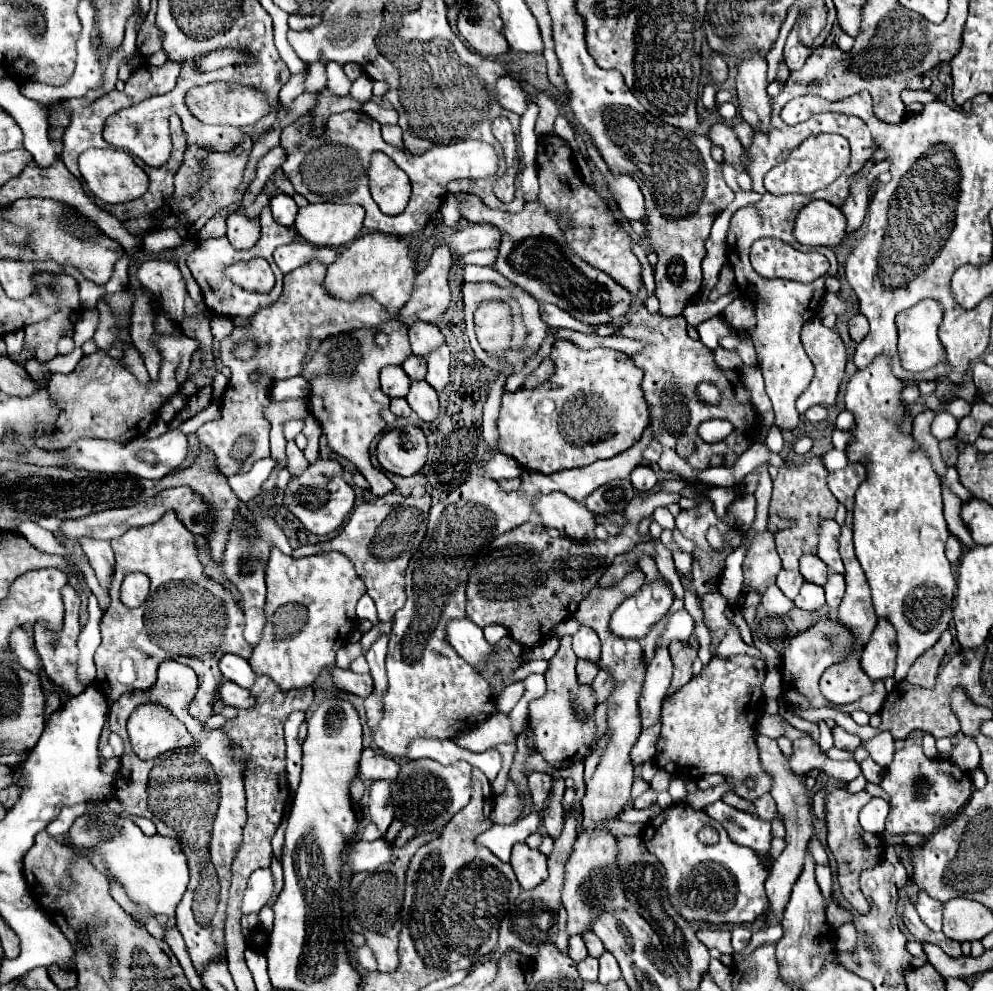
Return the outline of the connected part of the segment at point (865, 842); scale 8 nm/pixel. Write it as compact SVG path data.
M835 789L825 799L827 845L829 845L835 861L837 861L837 881L839 881L839 887L843 891L843 897L851 903L851 907L859 915L869 913L869 903L867 903L867 899L863 897L863 893L859 889L859 875L861 875L861 871L865 871L865 869L875 867L877 863L881 863L883 857L885 857L883 839L879 835L863 831L861 825L859 825L859 821L857 821L857 815L859 815L861 807L867 805L869 799L871 799L871 795L867 791L859 791L859 793L851 795L845 789Z

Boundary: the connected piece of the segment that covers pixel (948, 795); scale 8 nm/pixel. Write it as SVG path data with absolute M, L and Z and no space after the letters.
M913 731L905 741L905 749L897 751L891 767L883 771L881 787L891 795L891 811L887 817L889 833L921 833L929 837L941 829L951 815L961 811L973 793L971 779L965 777L955 763L925 757L921 737L921 731Z

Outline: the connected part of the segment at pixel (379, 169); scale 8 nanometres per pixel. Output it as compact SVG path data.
M385 155L371 157L369 187L373 201L386 215L397 215L407 206L411 196L411 184L407 175Z

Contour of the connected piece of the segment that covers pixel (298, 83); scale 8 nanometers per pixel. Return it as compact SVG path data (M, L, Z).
M307 73L291 75L291 79L281 87L281 91L279 91L279 101L281 101L281 105L283 105L283 111L289 111L291 105L293 105L293 101L295 101L295 97L301 95L301 93L305 93L305 85L303 85L305 77L307 77Z

